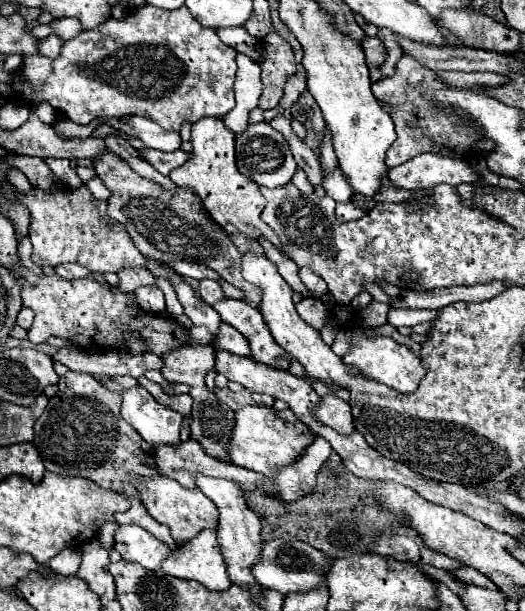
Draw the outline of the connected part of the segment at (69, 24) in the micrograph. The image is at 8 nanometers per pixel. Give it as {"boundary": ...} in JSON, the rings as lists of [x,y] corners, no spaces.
{"boundary":[[[62,17],[62,19],[54,21],[52,27],[54,27],[54,35],[62,37],[64,41],[72,39],[74,35],[78,35],[82,31],[82,23],[78,19],[74,19],[74,17]]]}

